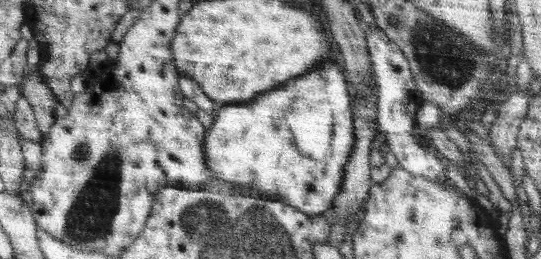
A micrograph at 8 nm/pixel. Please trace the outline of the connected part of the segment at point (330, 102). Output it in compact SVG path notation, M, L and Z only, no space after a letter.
M326 62L316 66L310 74L294 78L294 82L286 82L286 86L262 94L262 100L256 98L250 102L220 106L218 114L214 114L212 128L208 130L204 162L212 180L228 182L238 186L238 190L260 196L264 200L282 202L302 214L320 216L320 212L328 210L334 196L342 190L344 168L352 148L354 122L344 78L340 76L336 64Z

